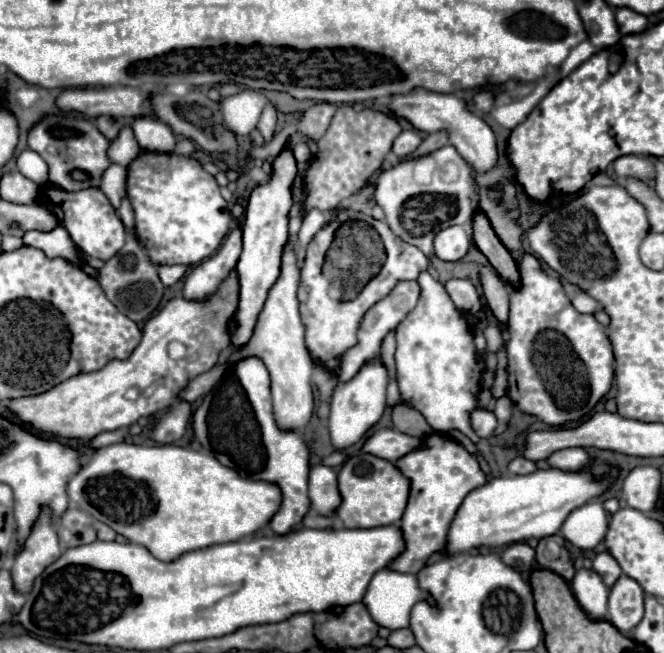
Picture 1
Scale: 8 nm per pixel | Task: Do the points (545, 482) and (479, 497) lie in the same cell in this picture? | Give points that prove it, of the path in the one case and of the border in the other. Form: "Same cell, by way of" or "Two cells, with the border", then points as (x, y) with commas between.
Same cell, by way of (512, 488)

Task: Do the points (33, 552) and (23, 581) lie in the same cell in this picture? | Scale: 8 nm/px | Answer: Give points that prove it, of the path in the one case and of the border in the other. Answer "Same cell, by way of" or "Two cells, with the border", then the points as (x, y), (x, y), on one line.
Same cell, by way of (20, 572)

